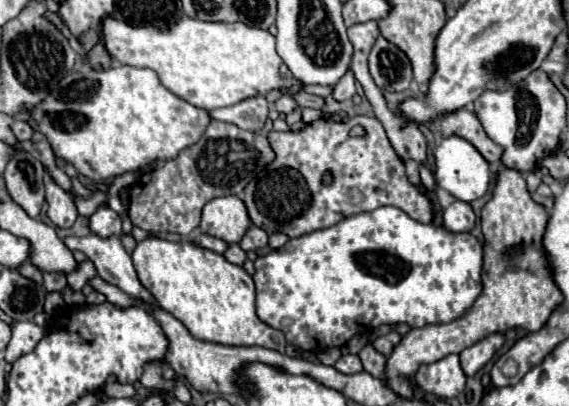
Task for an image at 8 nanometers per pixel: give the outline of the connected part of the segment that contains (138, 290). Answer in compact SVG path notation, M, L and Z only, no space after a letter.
M91 233L87 237L67 237L67 239L63 239L63 243L71 251L75 251L75 249L83 251L93 261L97 275L103 281L123 289L127 295L143 301L145 305L157 305L157 301L149 293L149 289L141 285L137 271L131 263L131 255L125 253L119 237L101 239Z

